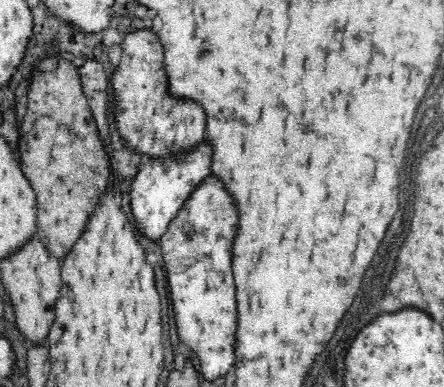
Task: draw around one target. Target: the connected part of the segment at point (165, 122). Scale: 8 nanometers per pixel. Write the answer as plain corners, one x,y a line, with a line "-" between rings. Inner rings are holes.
140,29
130,34
126,35
126,38
122,41
122,59
118,66
115,66
113,69
112,76
112,91
114,91
116,104
114,106
114,122
115,128
118,131
120,138
123,138
125,141
125,145
128,145
134,148
134,152
141,152
141,154
148,154
148,158
150,157
159,157
159,156
168,156
168,155
177,155
177,154
186,154
190,149
193,149
198,142
202,142
204,138
202,136
206,136
206,114
204,114
204,110
196,104
196,102
190,102
190,100
184,100
184,98
176,99
176,97
172,97
172,93
168,91
168,75
164,66
164,53
163,46
160,42
159,35
157,31
150,29

